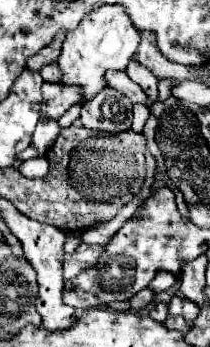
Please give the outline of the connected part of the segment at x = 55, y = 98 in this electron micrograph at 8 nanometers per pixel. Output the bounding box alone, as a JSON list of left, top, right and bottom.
[41,84,77,120]

